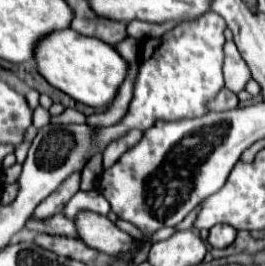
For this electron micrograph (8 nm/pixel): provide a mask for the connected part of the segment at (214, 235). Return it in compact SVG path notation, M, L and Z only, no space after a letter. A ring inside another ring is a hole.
M215 225L209 229L209 245L215 249L225 249L235 241L235 229L231 225Z

